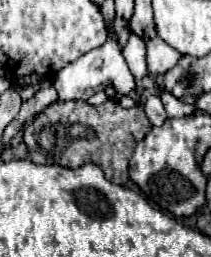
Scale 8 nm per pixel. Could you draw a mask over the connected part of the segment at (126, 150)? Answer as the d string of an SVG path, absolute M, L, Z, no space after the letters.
M107 99L99 107L85 101L65 101L53 103L43 113L39 113L25 127L23 141L35 163L57 163L69 169L79 169L85 163L95 163L103 169L109 181L113 181L115 185L125 185L129 181L127 165L133 149L151 131L151 127L153 125L139 105L123 109L113 99Z

